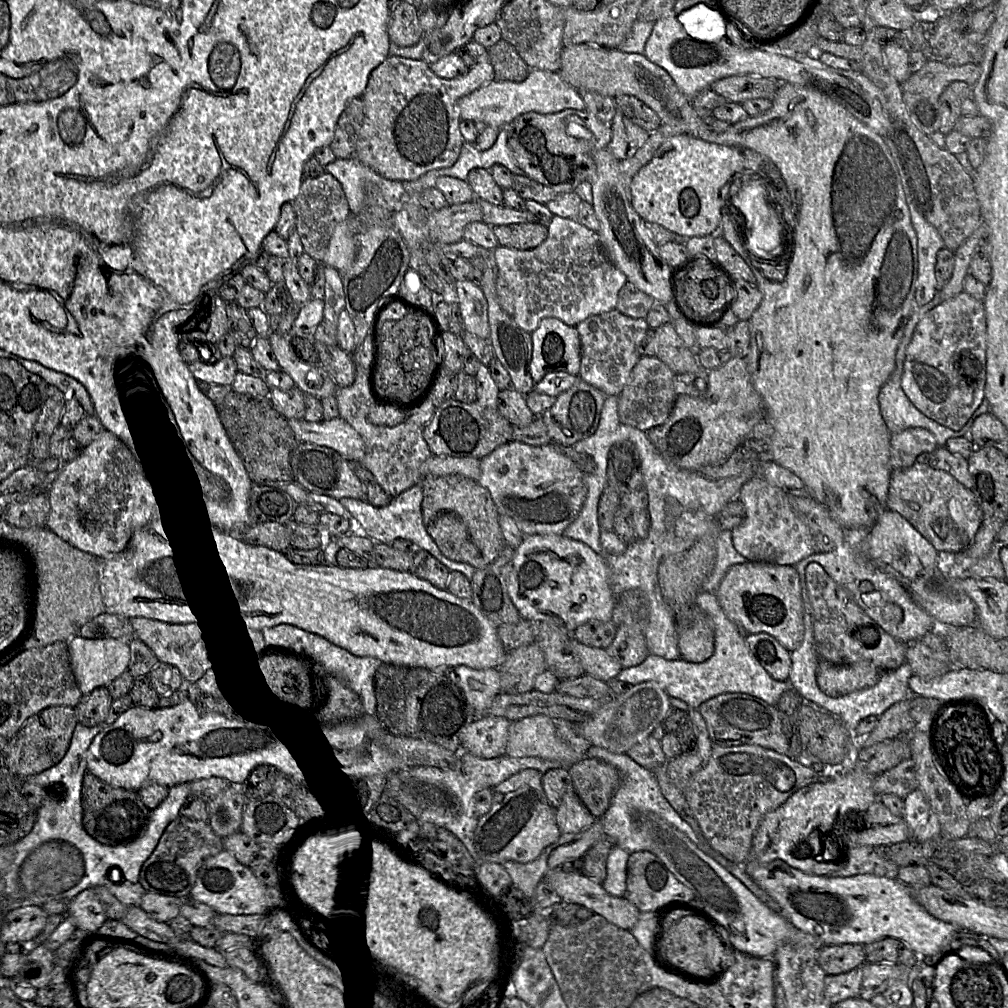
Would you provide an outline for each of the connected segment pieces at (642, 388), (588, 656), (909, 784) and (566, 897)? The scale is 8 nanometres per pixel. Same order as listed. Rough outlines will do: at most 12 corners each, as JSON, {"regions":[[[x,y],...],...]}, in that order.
{"regions":[[[641,356],[617,396],[621,423],[647,431],[669,417],[673,371]],[[580,643],[571,651],[585,674],[608,682],[621,664],[603,648]],[[911,758],[877,775],[878,797],[890,793],[904,799],[916,788]],[[557,867],[546,880],[562,901],[625,930],[640,910],[582,873]]]}

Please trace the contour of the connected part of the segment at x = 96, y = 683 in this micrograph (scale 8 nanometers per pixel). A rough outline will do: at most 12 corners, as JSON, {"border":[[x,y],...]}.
{"border":[[116,638],[68,641],[83,695],[107,686],[130,662],[130,642]]}

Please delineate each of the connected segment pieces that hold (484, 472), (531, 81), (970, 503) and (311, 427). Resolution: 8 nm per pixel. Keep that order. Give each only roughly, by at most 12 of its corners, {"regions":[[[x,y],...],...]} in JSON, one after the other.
{"regions":[[[510,441],[478,483],[525,536],[560,535],[587,495],[552,445]],[[556,71],[491,81],[458,101],[462,119],[502,128],[525,112],[585,109]],[[917,461],[893,469],[886,505],[938,552],[984,519],[972,490]],[[340,417],[288,419],[299,443],[328,447],[351,463],[362,437]]]}

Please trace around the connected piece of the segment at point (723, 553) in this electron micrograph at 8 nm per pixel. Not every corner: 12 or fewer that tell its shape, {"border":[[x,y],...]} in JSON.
{"border":[[732,530],[716,542],[714,567],[702,591],[717,594],[727,571],[748,561],[734,547]]}

